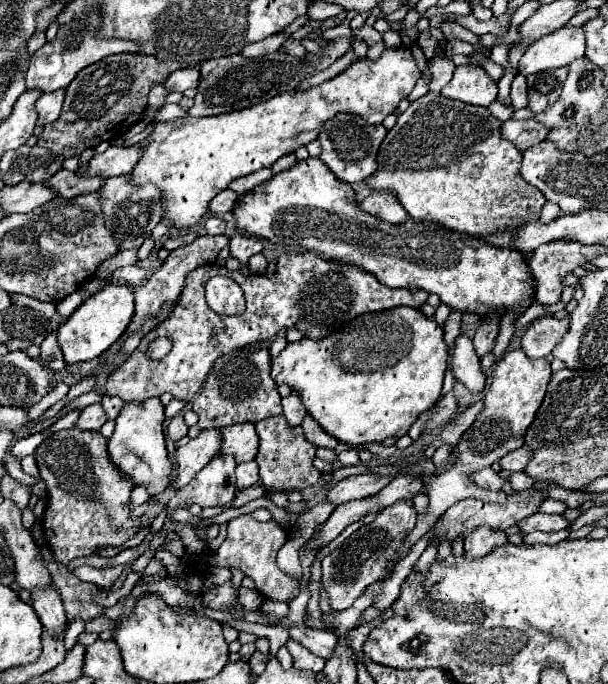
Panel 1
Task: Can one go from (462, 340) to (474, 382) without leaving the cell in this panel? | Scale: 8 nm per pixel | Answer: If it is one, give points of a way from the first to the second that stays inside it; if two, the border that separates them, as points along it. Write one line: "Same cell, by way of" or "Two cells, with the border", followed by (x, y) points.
Same cell, by way of (463, 361)

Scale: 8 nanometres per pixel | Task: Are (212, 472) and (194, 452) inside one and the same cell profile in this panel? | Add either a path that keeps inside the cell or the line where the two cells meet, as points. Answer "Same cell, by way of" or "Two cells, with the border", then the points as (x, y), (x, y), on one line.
Two cells, with the border (177, 491), (186, 486), (186, 484), (189, 484), (196, 477), (196, 474), (214, 456), (218, 455)

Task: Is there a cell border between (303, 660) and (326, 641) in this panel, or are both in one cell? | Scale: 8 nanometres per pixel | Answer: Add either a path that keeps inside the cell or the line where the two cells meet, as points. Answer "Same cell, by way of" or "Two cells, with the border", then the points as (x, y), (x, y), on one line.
Two cells, with the border (289, 639), (296, 640), (304, 648), (310, 650), (312, 654), (317, 654), (327, 661)

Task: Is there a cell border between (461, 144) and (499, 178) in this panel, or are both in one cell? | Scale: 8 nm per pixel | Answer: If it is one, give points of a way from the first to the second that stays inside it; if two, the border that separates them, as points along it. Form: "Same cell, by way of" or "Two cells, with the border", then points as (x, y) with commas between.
Same cell, by way of (497, 150)

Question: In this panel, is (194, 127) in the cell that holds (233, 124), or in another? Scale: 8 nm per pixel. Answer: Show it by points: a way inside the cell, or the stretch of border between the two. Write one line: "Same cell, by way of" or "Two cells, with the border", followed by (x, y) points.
Same cell, by way of (213, 124)

